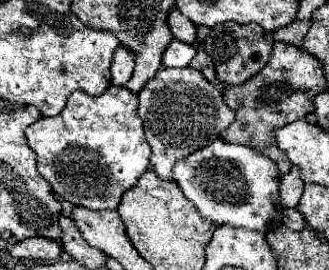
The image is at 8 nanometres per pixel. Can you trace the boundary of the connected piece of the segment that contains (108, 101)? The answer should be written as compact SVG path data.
M111 84L101 96L73 92L57 116L27 126L25 136L37 154L39 174L59 196L89 210L115 210L123 192L149 168L151 148L137 116L137 96L121 86Z

